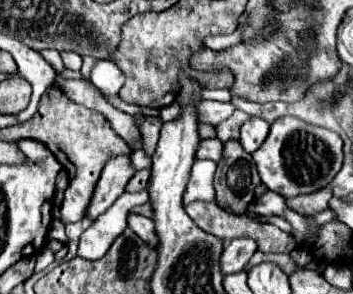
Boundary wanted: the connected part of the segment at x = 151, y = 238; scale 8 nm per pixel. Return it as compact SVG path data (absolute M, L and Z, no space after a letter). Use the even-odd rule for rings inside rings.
M130 212L130 214L128 214L128 226L130 226L144 242L148 242L150 246L156 246L156 236L154 236L154 232L152 232L152 220L150 220L150 218Z

